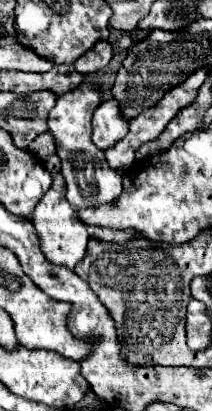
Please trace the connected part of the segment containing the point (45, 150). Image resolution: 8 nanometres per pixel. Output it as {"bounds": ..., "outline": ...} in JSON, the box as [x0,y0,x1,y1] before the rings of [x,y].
{"bounds":[30,132,56,159],"outline":[[[45,132],[42,135],[38,135],[32,143],[30,143],[30,151],[38,157],[38,159],[44,159],[48,155],[54,155],[56,153],[56,143],[52,133]]]}

